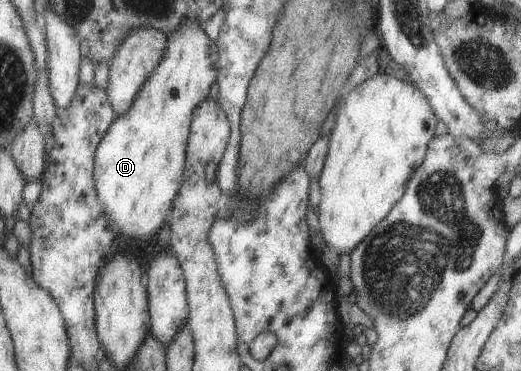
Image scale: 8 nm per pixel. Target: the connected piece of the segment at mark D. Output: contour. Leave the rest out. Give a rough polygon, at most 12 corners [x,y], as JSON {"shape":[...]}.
{"shape":[[195,20],[95,150],[97,201],[119,241],[164,226],[192,111],[216,80]]}

